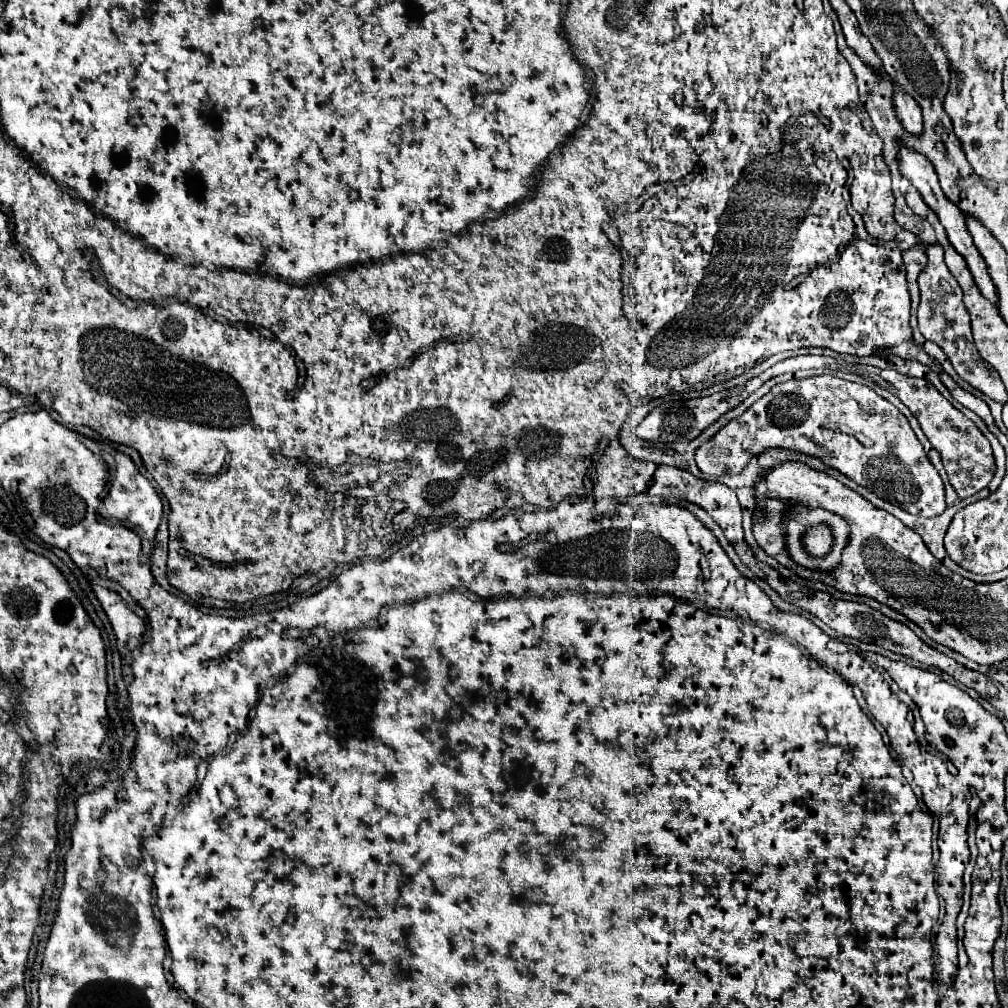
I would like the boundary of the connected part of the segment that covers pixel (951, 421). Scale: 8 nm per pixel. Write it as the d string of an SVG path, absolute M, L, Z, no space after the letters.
M875 369L875 383L879 387L887 389L889 393L897 395L917 417L923 433L927 435L931 445L941 453L945 471L949 475L953 489L959 495L959 499L971 497L989 485L989 481L993 479L993 473L995 473L995 461L993 461L993 453L991 453L991 445L989 445L987 437L977 429L977 425L971 419L967 419L959 409L955 409L935 389L933 383L929 383L927 379L903 375L893 369Z

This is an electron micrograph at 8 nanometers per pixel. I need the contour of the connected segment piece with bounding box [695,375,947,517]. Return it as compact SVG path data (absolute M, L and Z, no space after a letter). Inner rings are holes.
M821 375L807 379L791 379L787 383L775 385L765 397L753 403L737 423L729 423L709 441L705 441L695 451L697 467L707 475L733 475L739 473L753 453L761 453L769 447L787 447L815 455L827 465L839 469L855 483L869 487L881 499L901 507L903 511L919 517L937 517L947 509L945 487L937 469L931 465L923 445L913 433L907 417L887 399L877 395L873 389L861 383L851 383L839 377Z

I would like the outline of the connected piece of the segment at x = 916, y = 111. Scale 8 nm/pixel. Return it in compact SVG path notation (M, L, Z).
M895 85L895 111L901 117L905 129L909 133L921 133L923 129L923 119L921 119L921 109L919 105L913 101L913 97L909 97L907 93L903 93L897 85Z

